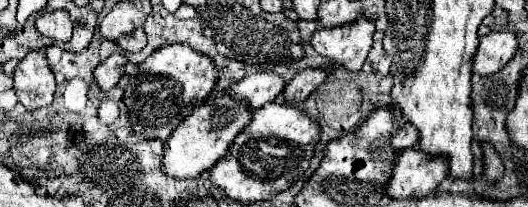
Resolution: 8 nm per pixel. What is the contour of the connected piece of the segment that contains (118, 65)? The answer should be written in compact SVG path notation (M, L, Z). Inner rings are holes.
M119 53L107 57L105 61L101 61L97 65L95 81L101 87L101 91L109 91L113 85L119 83L121 75L125 73L125 65L127 65L127 59L125 59L125 55L119 55Z

